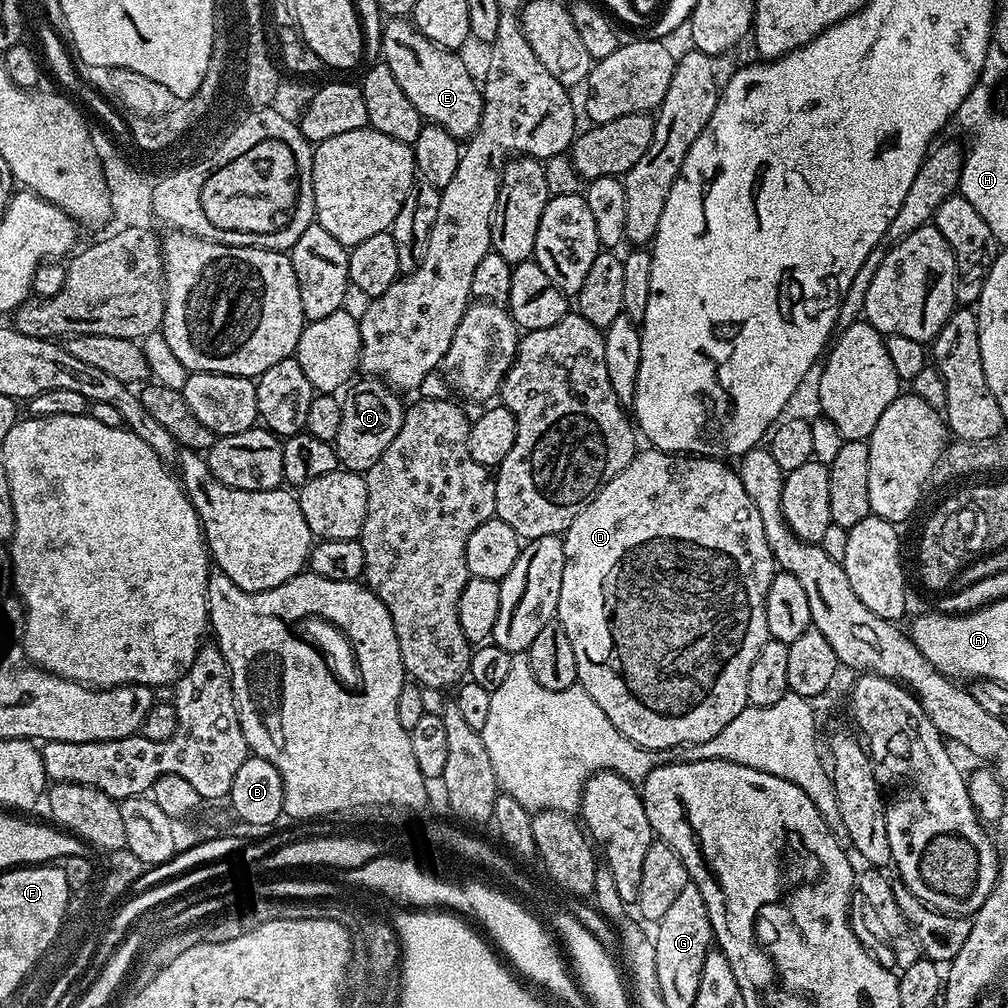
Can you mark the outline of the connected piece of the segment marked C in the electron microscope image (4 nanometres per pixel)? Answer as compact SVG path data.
M357 379L347 389L348 397L346 395L343 397L342 426L338 426L334 447L340 459L341 469L367 474L374 466L374 462L382 458L386 446L394 442L394 434L398 434L404 421L406 404L396 397L399 396L397 389L385 384L383 380L363 379Z

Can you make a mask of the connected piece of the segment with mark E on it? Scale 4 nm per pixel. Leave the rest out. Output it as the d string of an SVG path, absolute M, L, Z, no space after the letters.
M392 18L380 33L382 62L394 74L406 98L414 102L414 110L427 123L442 126L451 136L467 138L480 127L484 113L481 85L468 73L464 60L455 51L430 42L408 18Z

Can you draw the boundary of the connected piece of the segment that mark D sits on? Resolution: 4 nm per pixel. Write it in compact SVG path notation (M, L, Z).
M651 446L645 449L645 452L644 449L637 451L620 473L600 488L595 498L562 533L566 562L562 566L562 590L558 595L555 619L570 637L570 646L574 646L579 687L585 688L590 698L602 706L602 714L606 714L606 718L610 718L630 742L643 748L667 750L682 744L701 744L714 738L722 726L734 722L734 718L748 707L750 668L770 639L766 626L766 594L770 582L776 577L778 565L766 542L766 530L762 530L758 506L750 502L750 494L746 494L746 486L742 486L740 473L735 467L727 468L723 459L711 456L659 452Z

